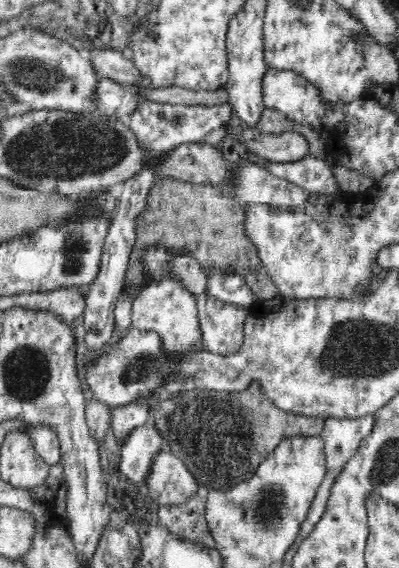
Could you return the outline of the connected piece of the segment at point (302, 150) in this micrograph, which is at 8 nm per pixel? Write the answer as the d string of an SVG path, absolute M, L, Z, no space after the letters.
M295 132L259 135L246 134L241 148L276 164L300 162L308 157L308 141Z

